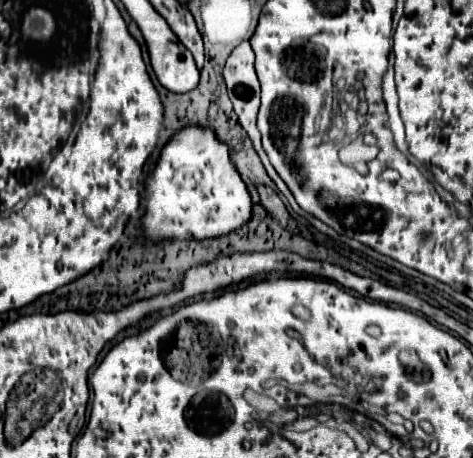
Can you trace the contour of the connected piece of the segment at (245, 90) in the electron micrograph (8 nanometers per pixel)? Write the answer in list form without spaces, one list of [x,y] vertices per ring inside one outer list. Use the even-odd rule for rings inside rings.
[[[242,42],[240,46],[236,46],[232,50],[232,54],[230,54],[228,62],[226,62],[226,86],[228,86],[228,96],[230,96],[230,100],[234,104],[236,114],[238,114],[238,120],[240,120],[242,128],[248,132],[248,136],[250,136],[250,140],[252,140],[264,168],[268,172],[268,176],[280,186],[282,192],[286,192],[286,186],[282,184],[282,180],[276,174],[276,170],[272,168],[272,164],[268,162],[268,156],[266,156],[266,152],[264,152],[264,148],[260,144],[260,132],[256,128],[256,114],[258,114],[258,106],[260,106],[260,84],[258,84],[258,78],[256,78],[256,72],[254,72],[254,52],[250,48],[250,42]]]

